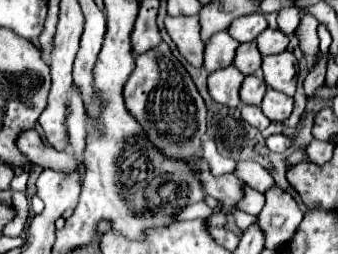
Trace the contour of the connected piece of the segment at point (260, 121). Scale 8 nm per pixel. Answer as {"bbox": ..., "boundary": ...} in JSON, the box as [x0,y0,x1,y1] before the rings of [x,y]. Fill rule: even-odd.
{"bbox":[239,105,271,131],"boundary":[[[241,105],[239,109],[241,109],[243,119],[245,119],[247,123],[251,123],[253,127],[257,127],[257,129],[261,129],[261,131],[269,127],[269,123],[271,123],[271,121],[263,115],[261,107],[255,107],[255,105]]]}

